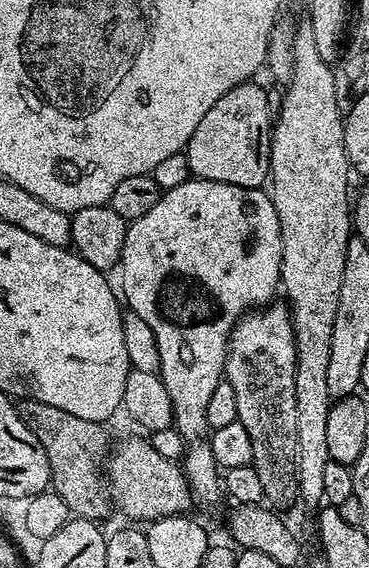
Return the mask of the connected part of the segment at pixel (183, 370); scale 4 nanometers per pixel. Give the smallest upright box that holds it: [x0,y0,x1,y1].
[118,178,282,505]

